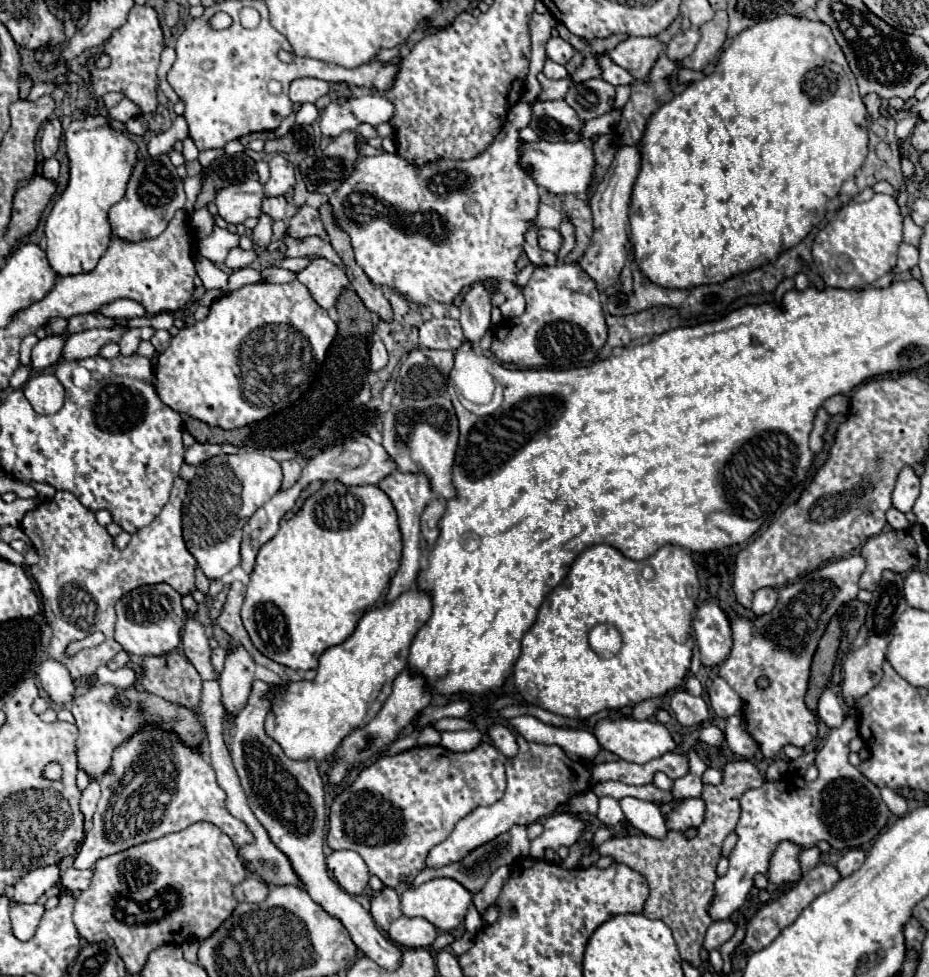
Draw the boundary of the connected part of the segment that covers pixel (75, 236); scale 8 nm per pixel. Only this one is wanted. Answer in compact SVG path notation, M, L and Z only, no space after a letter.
M85 116L77 122L71 122L71 126L65 130L65 150L69 158L69 182L65 192L55 200L47 216L45 236L47 236L47 258L53 270L61 276L71 276L81 272L91 272L97 260L101 258L101 254L107 250L107 244L111 242L107 214L109 214L109 208L125 196L125 188L131 178L131 172L139 162L139 146L123 132L115 130L109 124L109 118Z

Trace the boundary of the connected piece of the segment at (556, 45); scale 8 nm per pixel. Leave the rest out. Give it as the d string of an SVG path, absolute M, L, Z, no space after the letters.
M549 38L545 44L545 50L547 50L547 58L557 64L567 64L575 54L575 48L563 38Z

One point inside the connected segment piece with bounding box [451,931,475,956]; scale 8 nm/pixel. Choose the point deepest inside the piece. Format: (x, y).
(460, 946)

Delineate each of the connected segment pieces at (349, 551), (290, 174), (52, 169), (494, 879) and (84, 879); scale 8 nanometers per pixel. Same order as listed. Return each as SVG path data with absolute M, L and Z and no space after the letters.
M325 482L319 492L315 492L313 496L309 496L305 500L303 508L291 520L283 520L281 522L279 532L269 542L265 542L261 546L259 554L257 554L257 560L255 560L255 566L253 566L253 572L251 572L251 580L247 584L245 602L243 602L243 608L241 608L241 618L243 618L245 630L251 636L253 646L263 656L267 656L267 658L271 658L277 664L283 664L287 668L293 668L293 670L315 670L319 656L327 648L345 642L351 636L351 632L355 630L355 624L359 622L359 618L367 610L371 610L375 606L381 606L385 602L385 596L387 596L389 586L391 586L391 578L397 572L399 562L401 562L401 532L399 532L399 524L397 524L397 512L393 508L389 496L383 490L379 490L377 486L343 486L339 482Z
M275 154L269 160L269 170L271 170L271 176L269 176L269 182L265 184L265 196L287 194L295 186L295 168L281 154Z
M47 158L47 160L43 160L41 176L47 178L47 180L55 180L55 178L59 176L59 162L57 162L55 158Z
M509 866L497 868L497 870L489 876L487 884L473 896L473 904L475 904L475 908L479 908L479 914L485 914L485 910L497 900L499 892L501 892L501 886L503 886L503 882L507 880L507 876L509 876Z
M67 868L61 874L61 886L67 888L69 892L81 892L91 884L93 872L91 870L75 870L75 868Z

